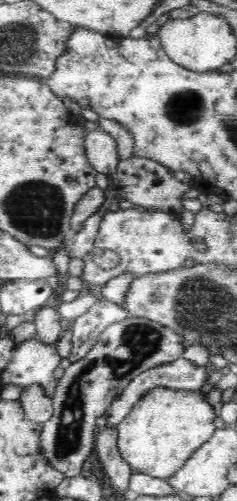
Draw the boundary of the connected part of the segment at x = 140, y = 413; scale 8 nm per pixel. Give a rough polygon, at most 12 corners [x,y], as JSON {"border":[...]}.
{"border":[[147,389],[118,422],[135,470],[169,479],[216,429],[207,389]]}

